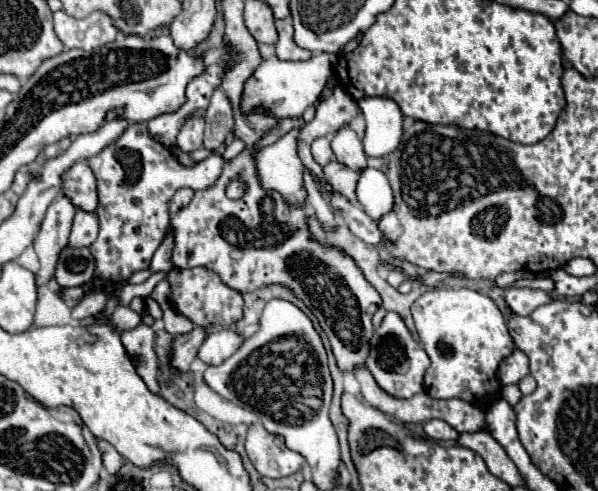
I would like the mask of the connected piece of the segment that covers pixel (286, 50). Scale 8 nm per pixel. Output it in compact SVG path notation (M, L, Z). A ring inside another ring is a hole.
M289 18L275 20L275 28L279 32L279 40L275 44L275 50L281 60L309 60L311 58L309 50L303 50L293 42L293 24Z

